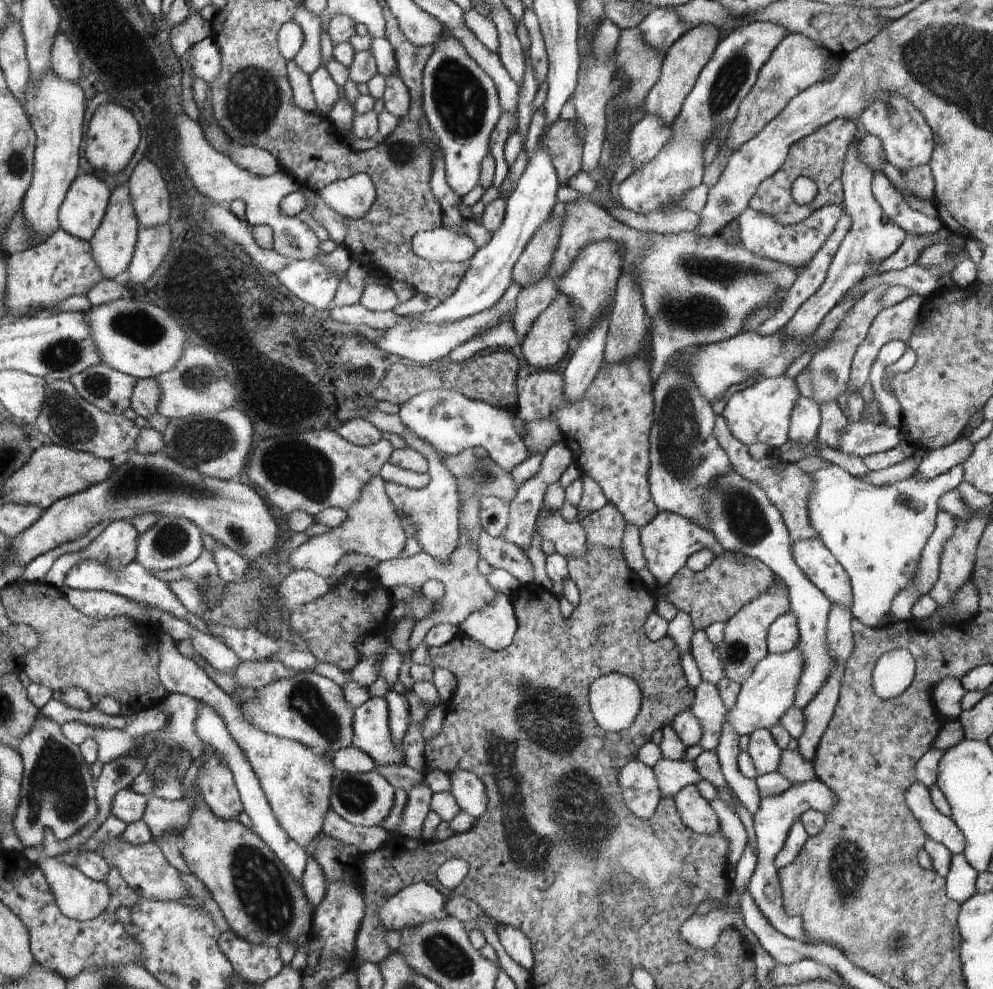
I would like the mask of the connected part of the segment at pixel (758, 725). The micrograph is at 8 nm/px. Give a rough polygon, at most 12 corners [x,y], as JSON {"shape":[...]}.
{"shape":[[802,652],[769,653],[725,720],[742,736],[794,707]]}

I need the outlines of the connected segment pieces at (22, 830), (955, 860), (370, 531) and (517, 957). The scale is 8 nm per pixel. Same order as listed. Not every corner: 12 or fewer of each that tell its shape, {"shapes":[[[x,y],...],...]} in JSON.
{"shapes":[[[42,713],[16,751],[14,832],[42,846],[94,820],[91,766]],[[952,854],[948,898],[964,904],[977,893],[977,870]],[[379,474],[338,528],[310,537],[288,568],[324,578],[344,554],[385,561],[408,536]],[[497,923],[499,941],[508,956],[532,973],[534,957],[528,937]]]}

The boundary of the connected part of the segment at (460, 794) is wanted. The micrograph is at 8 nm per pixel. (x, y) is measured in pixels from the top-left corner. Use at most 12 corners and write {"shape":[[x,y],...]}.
{"shape":[[454,770],[449,793],[466,814],[478,820],[488,798],[472,772]]}

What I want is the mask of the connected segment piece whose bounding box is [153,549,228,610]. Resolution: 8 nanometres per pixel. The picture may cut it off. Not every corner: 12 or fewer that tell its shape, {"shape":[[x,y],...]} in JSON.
{"shape":[[202,550],[192,564],[153,575],[164,584],[196,584],[210,610],[226,598],[213,554]]}

